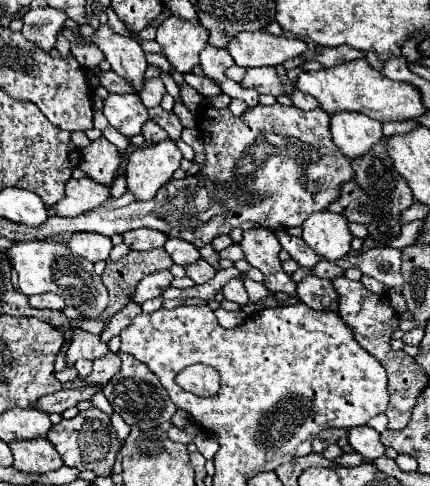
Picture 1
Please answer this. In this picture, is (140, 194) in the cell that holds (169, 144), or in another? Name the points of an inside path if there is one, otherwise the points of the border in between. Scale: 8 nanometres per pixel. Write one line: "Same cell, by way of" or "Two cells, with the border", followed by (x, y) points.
Same cell, by way of (155, 167)

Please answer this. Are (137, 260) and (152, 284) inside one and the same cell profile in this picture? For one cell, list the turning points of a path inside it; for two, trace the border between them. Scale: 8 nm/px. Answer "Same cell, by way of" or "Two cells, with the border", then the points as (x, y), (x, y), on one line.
Two cells, with the border (132, 300), (138, 282), (143, 277), (157, 271), (169, 270)

